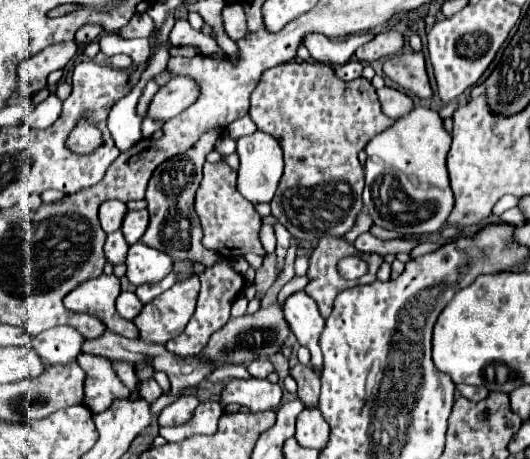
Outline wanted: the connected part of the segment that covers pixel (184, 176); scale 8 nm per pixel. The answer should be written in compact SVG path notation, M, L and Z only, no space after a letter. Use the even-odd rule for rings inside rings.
M210 130L204 136L200 136L200 140L186 154L174 156L166 160L164 164L160 164L160 168L156 168L146 190L150 224L144 236L140 238L140 242L166 252L174 260L196 260L196 262L202 262L204 266L216 264L218 254L212 250L206 250L200 244L202 230L200 230L198 216L194 212L194 194L202 180L202 166L206 162L206 156L214 150L214 142L218 138L220 134L216 130Z

